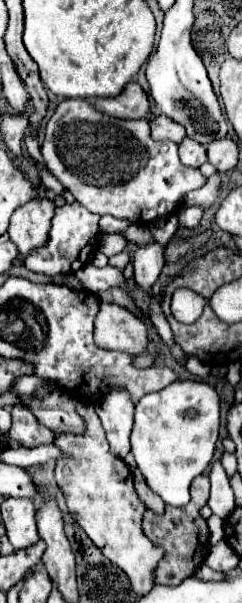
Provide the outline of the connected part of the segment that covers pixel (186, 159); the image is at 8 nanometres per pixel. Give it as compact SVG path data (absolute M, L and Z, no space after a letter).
M190 138L180 142L180 160L190 168L200 168L206 162L206 148Z

